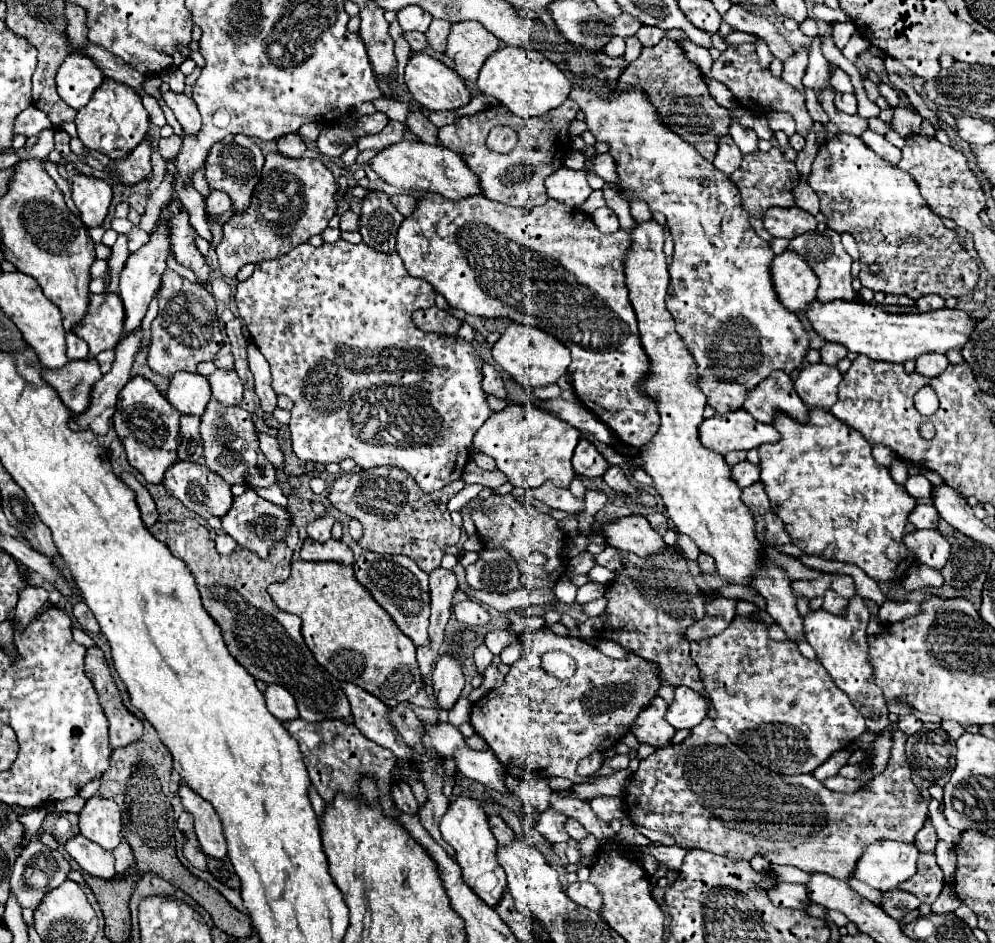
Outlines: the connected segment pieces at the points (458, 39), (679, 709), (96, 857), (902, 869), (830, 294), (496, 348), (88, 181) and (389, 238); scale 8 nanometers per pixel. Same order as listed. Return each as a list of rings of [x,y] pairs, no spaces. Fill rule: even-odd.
[[[457,22],[447,36],[447,56],[457,64],[457,74],[475,82],[485,60],[499,50],[499,40],[477,22]]]
[[[687,686],[675,688],[675,700],[671,702],[667,710],[667,720],[677,730],[681,728],[693,728],[701,724],[707,718],[709,712],[709,700],[701,692],[695,692]]]
[[[75,836],[65,842],[65,850],[69,852],[71,858],[77,860],[77,864],[103,880],[115,878],[115,858],[111,852],[103,850],[99,844],[93,844],[91,840],[85,840],[85,836]]]
[[[891,840],[877,842],[863,852],[853,876],[883,892],[897,890],[901,882],[917,872],[917,858],[919,850],[915,844]]]
[[[825,228],[823,232],[807,232],[807,234],[801,234],[793,240],[789,240],[789,250],[793,250],[795,254],[799,254],[811,268],[813,272],[817,274],[819,278],[819,290],[817,290],[817,300],[821,300],[823,304],[825,302],[833,302],[837,298],[841,300],[857,300],[857,292],[853,290],[851,282],[853,282],[853,276],[851,276],[851,256],[845,252],[845,248],[841,246],[841,240],[839,240],[839,234],[833,232],[831,228]]]
[[[513,322],[493,344],[493,358],[505,372],[509,372],[521,384],[541,388],[541,386],[555,384],[559,380],[559,376],[567,370],[571,362],[571,352],[551,334]]]
[[[77,174],[71,180],[71,190],[73,190],[73,202],[81,214],[83,224],[87,228],[103,226],[103,220],[109,212],[109,204],[113,198],[111,186],[101,178]]]
[[[371,190],[361,206],[361,236],[363,242],[385,254],[395,252],[397,230],[403,222],[403,214],[389,202],[381,190]]]

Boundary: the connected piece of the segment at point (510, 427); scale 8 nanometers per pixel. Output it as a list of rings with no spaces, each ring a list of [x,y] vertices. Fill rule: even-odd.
[[[509,404],[501,412],[493,412],[485,424],[475,432],[473,446],[491,456],[501,472],[509,476],[509,482],[527,490],[541,486],[551,480],[559,486],[569,486],[575,470],[571,466],[571,456],[581,438],[581,432],[561,420],[559,416],[523,404]]]

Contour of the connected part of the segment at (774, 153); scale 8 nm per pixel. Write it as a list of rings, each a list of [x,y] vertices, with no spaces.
[[[771,148],[769,152],[755,152],[753,156],[745,156],[741,162],[741,168],[733,172],[731,180],[737,184],[741,198],[743,198],[743,208],[747,210],[749,216],[753,218],[763,218],[765,212],[773,206],[795,206],[795,196],[793,196],[793,186],[799,182],[801,174],[795,166],[795,162],[789,162],[779,148]]]

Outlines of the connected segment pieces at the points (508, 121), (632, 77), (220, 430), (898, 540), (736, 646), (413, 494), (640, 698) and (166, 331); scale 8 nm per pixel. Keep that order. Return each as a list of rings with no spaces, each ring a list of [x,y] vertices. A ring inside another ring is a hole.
[[[567,98],[557,110],[545,116],[525,120],[521,116],[513,116],[509,108],[499,104],[485,108],[473,116],[457,118],[453,124],[439,128],[437,138],[445,148],[457,152],[463,158],[463,162],[479,178],[479,188],[489,200],[497,200],[511,206],[541,206],[547,202],[547,192],[543,186],[545,176],[563,166],[563,156],[571,148],[567,126],[575,118],[577,110],[577,104]],[[493,126],[511,126],[517,132],[519,142],[515,150],[511,150],[509,154],[495,154],[487,150],[485,140]]]
[[[663,38],[657,46],[643,48],[641,56],[623,70],[619,80],[621,88],[627,88],[629,84],[639,84],[641,88],[645,88],[645,92],[649,92],[649,96],[653,98],[663,122],[683,140],[693,144],[703,158],[713,162],[719,138],[729,134],[729,110],[713,100],[703,74],[685,58],[675,40]]]
[[[215,400],[207,404],[205,414],[201,416],[201,438],[203,438],[203,456],[209,470],[217,472],[229,484],[245,484],[267,488],[275,484],[275,468],[265,460],[265,454],[257,442],[257,428],[247,410],[233,406],[221,406]]]
[[[817,407],[809,409],[807,424],[793,420],[785,412],[777,412],[773,426],[781,432],[781,440],[761,444],[757,448],[761,458],[761,484],[765,486],[773,512],[785,522],[793,544],[805,554],[855,564],[877,582],[901,578],[915,562],[913,552],[903,544],[903,536],[913,532],[913,524],[907,520],[907,516],[915,508],[915,498],[909,496],[903,486],[893,482],[885,466],[879,466],[873,460],[871,446],[861,432],[837,420],[830,411]]]
[[[737,616],[721,634],[713,636],[713,638],[703,638],[699,642],[691,642],[691,658],[695,660],[699,672],[701,672],[701,680],[703,680],[703,686],[705,686],[705,692],[709,692],[709,698],[711,698],[711,706],[713,706],[713,722],[715,726],[719,728],[719,732],[727,734],[729,740],[733,740],[733,744],[737,744],[743,752],[747,752],[747,756],[751,760],[755,760],[757,764],[773,770],[773,772],[779,772],[779,774],[811,774],[817,766],[821,766],[833,752],[841,750],[841,748],[847,748],[851,742],[855,742],[863,732],[865,732],[865,720],[863,716],[855,710],[855,706],[851,704],[851,700],[847,698],[847,694],[843,690],[839,690],[831,676],[827,674],[827,670],[817,662],[817,660],[807,660],[795,642],[789,642],[789,640],[771,640],[767,636],[767,626],[753,618],[753,616]]]
[[[375,468],[357,470],[339,476],[329,492],[329,500],[347,516],[353,516],[363,526],[363,538],[359,544],[365,550],[379,554],[405,554],[417,562],[425,572],[439,568],[443,548],[459,542],[461,530],[451,522],[447,500],[465,486],[463,480],[447,484],[437,494],[425,494],[409,472],[399,468]]]
[[[547,628],[541,630],[529,630],[521,636],[523,640],[523,656],[511,666],[509,674],[505,676],[503,686],[491,690],[487,696],[477,700],[471,706],[471,724],[475,732],[489,744],[489,748],[495,752],[499,762],[505,766],[507,774],[529,780],[531,776],[537,778],[551,778],[551,776],[563,776],[569,778],[573,784],[585,782],[577,776],[577,762],[591,752],[605,752],[613,748],[621,738],[631,732],[635,718],[645,710],[653,698],[657,696],[657,690],[661,688],[661,668],[653,664],[651,660],[645,660],[637,656],[635,652],[625,652],[625,658],[613,660],[607,658],[601,650],[587,644],[583,638],[575,636],[557,636]],[[549,650],[561,650],[565,654],[571,654],[577,670],[571,678],[559,680],[551,674],[547,674],[541,666],[541,656]]]
[[[165,270],[159,288],[159,314],[151,322],[151,344],[147,364],[155,372],[169,378],[179,370],[197,372],[197,364],[203,360],[213,360],[221,346],[223,336],[217,324],[213,296],[205,290],[205,286],[193,284],[173,270]]]

